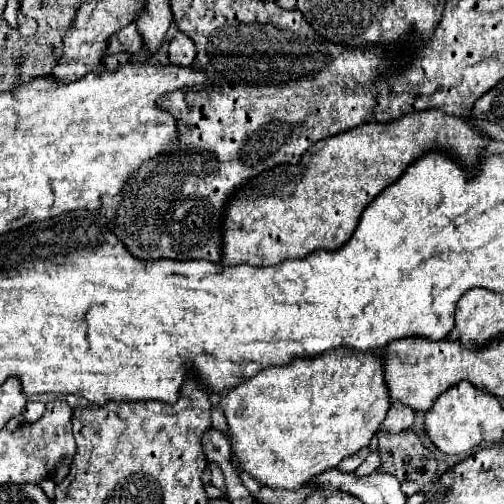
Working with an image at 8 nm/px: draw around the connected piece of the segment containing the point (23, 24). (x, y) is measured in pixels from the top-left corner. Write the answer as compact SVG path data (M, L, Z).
M21 12L17 14L17 22L19 22L19 32L21 32L21 34L25 34L25 36L31 36L31 34L37 30L37 24L35 24L35 20L31 20L31 18L25 18Z

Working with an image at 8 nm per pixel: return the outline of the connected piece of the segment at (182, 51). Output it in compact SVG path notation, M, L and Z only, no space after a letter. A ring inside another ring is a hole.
M177 32L169 44L169 62L175 66L189 66L193 58L195 58L193 42L185 34Z

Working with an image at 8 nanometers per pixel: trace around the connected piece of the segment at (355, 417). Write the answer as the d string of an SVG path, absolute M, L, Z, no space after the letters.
M341 346L317 358L293 358L285 366L269 366L231 388L219 402L231 428L231 462L243 464L243 470L263 486L299 490L313 476L335 468L343 458L369 446L391 406L381 358L383 348L361 352Z

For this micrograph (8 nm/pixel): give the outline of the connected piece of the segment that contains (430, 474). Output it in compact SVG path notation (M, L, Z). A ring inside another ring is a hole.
M405 430L399 434L379 432L379 452L383 472L395 476L403 494L411 496L427 486L437 474L437 460L421 444L417 434Z

